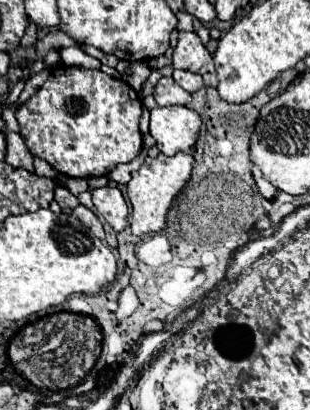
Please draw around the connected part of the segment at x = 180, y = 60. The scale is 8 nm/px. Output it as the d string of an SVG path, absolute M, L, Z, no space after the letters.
M195 31L179 33L179 43L173 49L173 69L183 69L191 71L197 75L205 73L215 73L213 57L205 49L205 45L199 41Z

